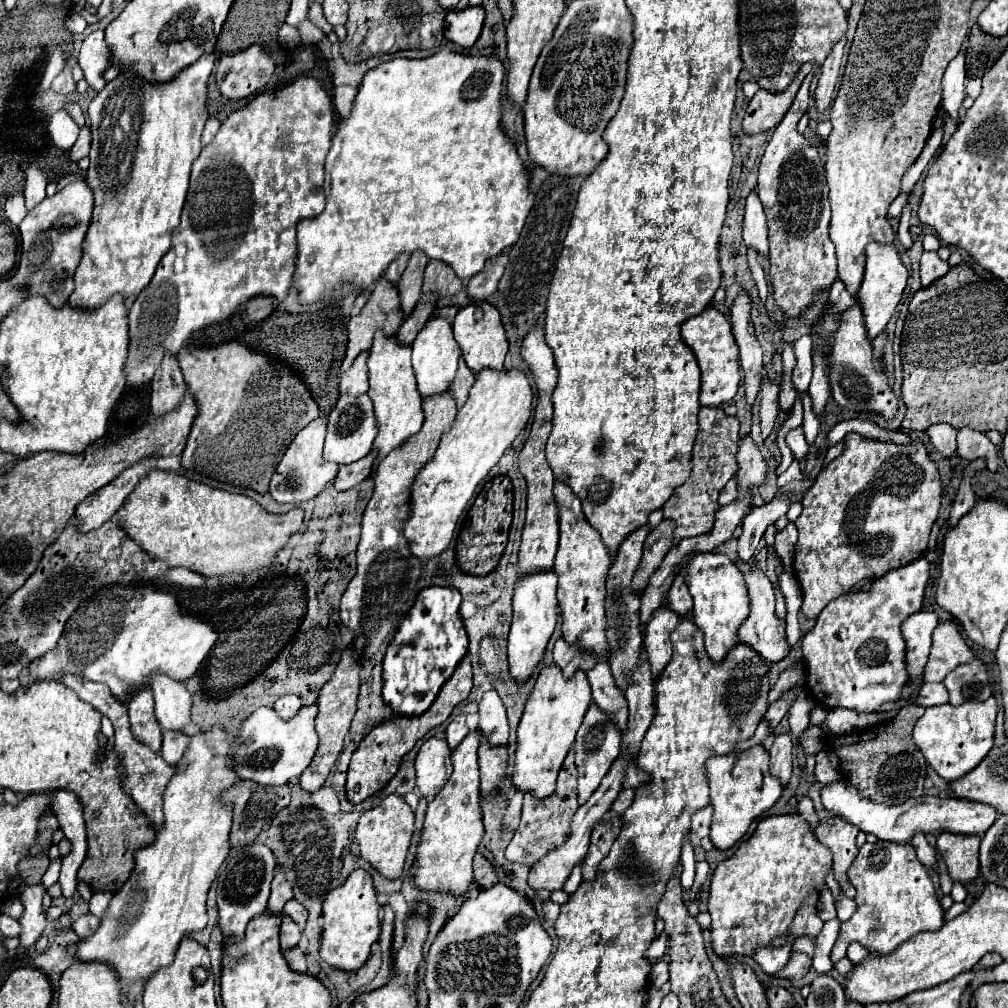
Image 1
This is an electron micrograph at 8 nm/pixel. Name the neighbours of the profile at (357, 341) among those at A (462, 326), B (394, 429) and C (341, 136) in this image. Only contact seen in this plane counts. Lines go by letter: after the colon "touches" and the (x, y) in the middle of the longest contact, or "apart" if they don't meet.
A: apart
B: touches (375, 336)
C: touches (374, 285)

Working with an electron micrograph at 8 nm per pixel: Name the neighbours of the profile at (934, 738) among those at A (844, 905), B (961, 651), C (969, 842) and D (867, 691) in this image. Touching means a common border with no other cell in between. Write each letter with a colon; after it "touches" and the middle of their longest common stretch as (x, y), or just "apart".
A: apart
B: apart
C: apart
D: apart

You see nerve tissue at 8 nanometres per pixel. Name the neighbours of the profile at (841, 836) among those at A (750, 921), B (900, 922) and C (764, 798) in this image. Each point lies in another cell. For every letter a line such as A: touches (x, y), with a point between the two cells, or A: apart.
A: touches (824, 846)
B: touches (848, 875)
C: apart

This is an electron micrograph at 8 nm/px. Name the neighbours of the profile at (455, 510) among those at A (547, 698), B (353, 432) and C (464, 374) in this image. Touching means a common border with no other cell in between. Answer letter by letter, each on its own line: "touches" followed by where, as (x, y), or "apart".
A: apart
B: apart
C: touches (468, 393)

